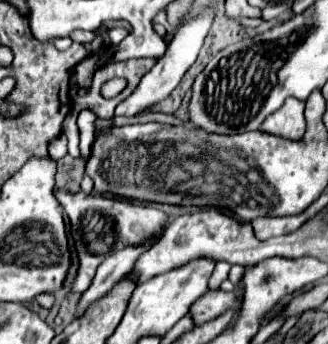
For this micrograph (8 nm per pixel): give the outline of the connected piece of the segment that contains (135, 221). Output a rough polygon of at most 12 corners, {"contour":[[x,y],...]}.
{"contour":[[64,193],[82,293],[112,251],[152,243],[170,223],[156,207]]}

